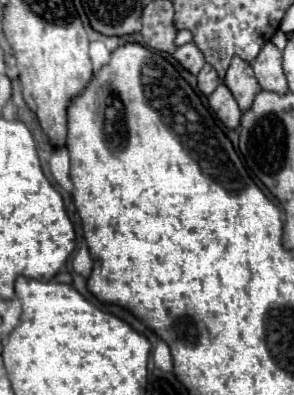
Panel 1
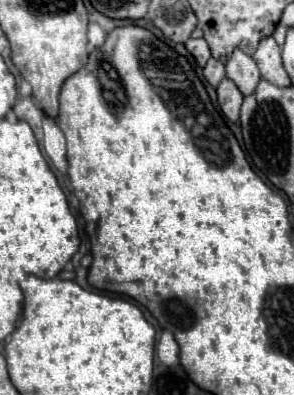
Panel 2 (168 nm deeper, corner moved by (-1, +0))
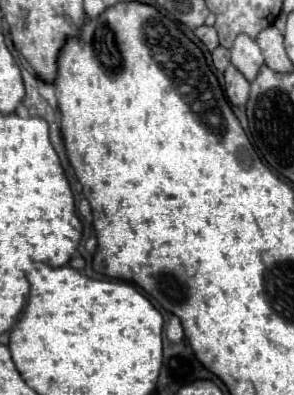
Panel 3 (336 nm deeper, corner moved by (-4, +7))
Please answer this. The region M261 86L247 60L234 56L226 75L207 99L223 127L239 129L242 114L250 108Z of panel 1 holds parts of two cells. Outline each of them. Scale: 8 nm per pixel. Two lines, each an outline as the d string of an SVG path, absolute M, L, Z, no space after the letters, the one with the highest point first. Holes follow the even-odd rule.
M238 56L230 61L222 82L228 86L243 113L252 106L256 93L261 90L252 65Z
M223 82L219 83L216 90L209 94L207 99L211 111L213 111L223 127L239 129L243 112L241 112L234 95L226 84Z

